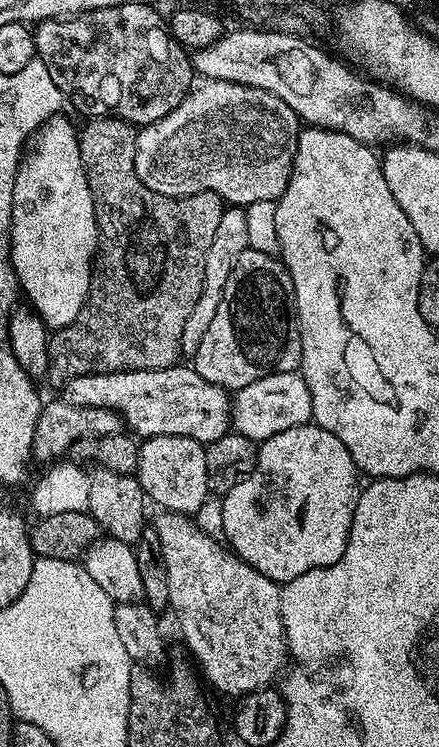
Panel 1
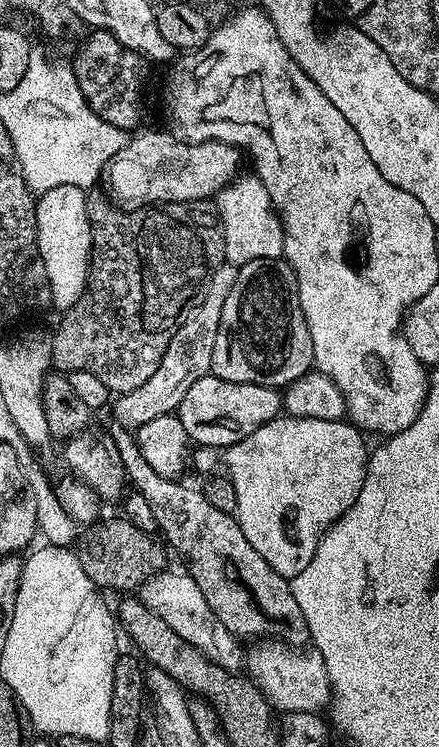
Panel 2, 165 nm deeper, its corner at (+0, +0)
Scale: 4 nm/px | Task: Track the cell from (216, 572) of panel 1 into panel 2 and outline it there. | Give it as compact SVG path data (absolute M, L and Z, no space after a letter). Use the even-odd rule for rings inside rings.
M265 639L263 642L253 644L256 645L249 652L247 649L246 652L247 675L253 684L259 686L260 691L264 693L264 699L277 713L315 712L320 714L333 703L332 683L326 674L326 662L322 654L314 650L297 650L278 640Z

